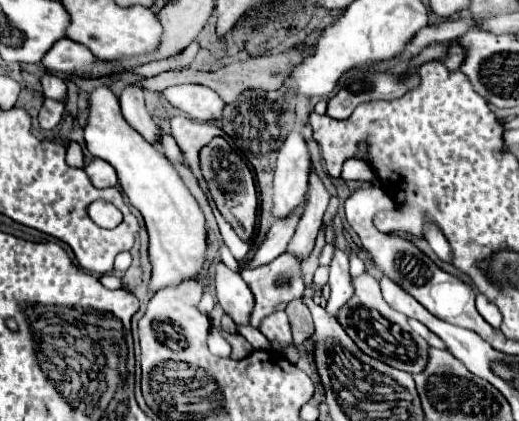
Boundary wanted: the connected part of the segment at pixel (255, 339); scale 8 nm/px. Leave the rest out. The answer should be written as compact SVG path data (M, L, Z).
M246 326L246 328L238 328L238 332L254 346L254 350L270 350L270 342L268 342L268 338L258 330L258 328L250 328L250 326Z

